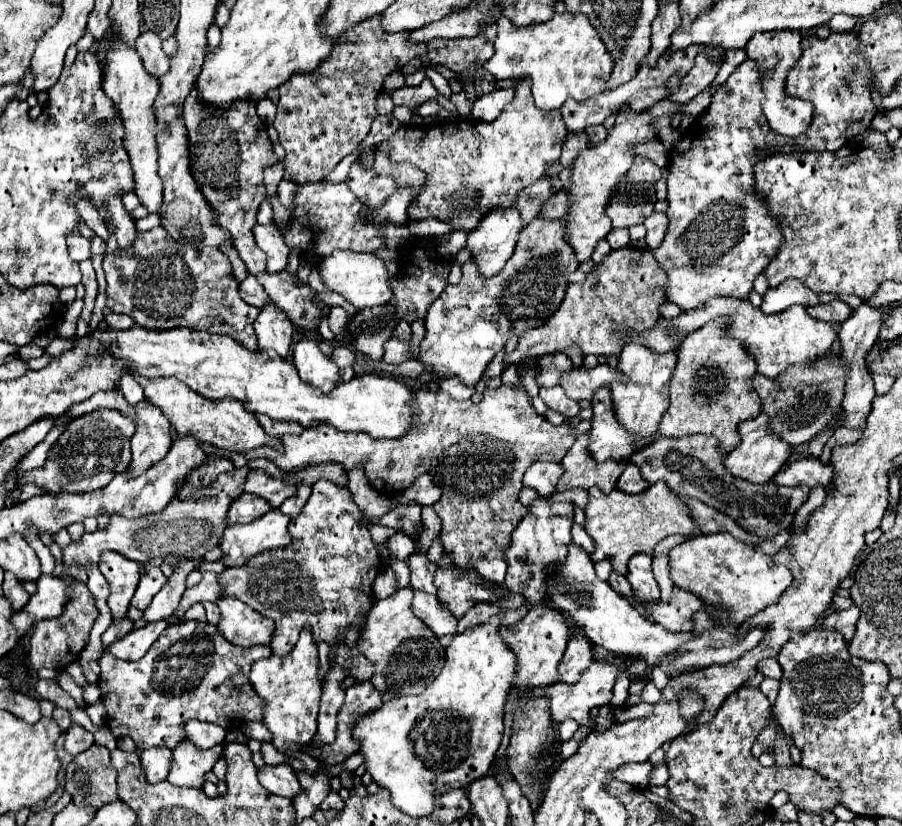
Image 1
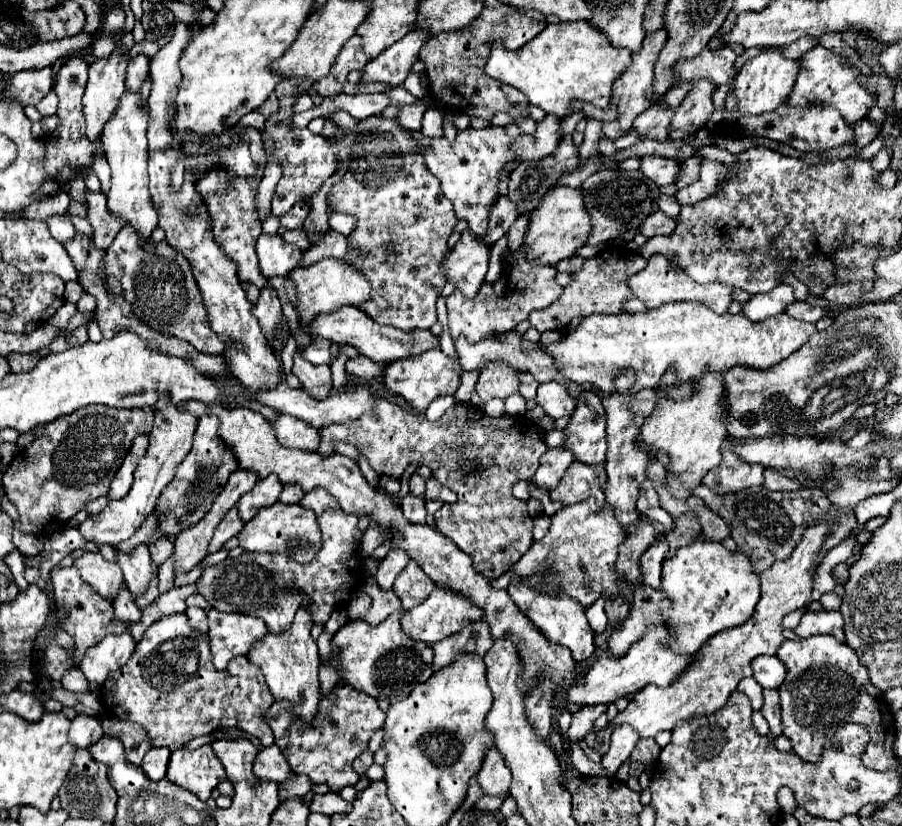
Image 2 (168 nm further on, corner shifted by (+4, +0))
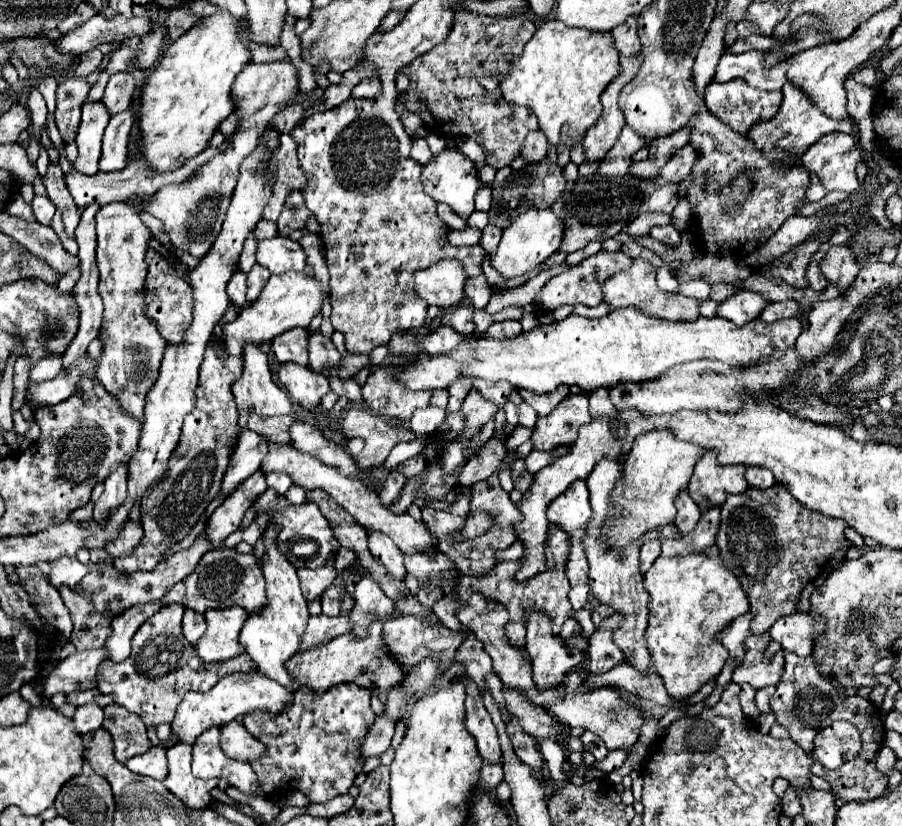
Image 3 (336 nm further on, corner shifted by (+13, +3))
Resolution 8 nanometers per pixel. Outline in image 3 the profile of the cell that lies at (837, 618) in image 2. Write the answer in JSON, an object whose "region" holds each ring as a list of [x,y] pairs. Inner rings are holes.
{"region":[[[796,612],[780,618],[770,628],[770,640],[778,642],[784,652],[794,652],[798,656],[810,656],[814,648],[816,632],[824,632],[824,624],[816,622],[810,612]]]}

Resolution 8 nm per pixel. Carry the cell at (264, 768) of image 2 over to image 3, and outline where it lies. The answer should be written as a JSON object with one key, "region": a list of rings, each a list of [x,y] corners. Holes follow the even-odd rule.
{"region":[[[230,722],[220,730],[220,742],[222,742],[222,752],[232,758],[232,760],[258,760],[264,752],[266,746],[256,740],[240,722]]]}

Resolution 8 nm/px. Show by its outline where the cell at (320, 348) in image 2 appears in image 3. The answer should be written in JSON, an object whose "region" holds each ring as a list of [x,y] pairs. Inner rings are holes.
{"region":[[[292,328],[274,338],[274,354],[278,362],[308,362],[308,332],[304,328]]]}

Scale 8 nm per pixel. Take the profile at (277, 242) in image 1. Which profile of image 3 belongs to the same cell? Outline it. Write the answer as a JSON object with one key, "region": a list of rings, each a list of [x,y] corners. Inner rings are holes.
{"region":[[[274,236],[270,240],[258,242],[256,260],[272,274],[284,274],[288,270],[304,272],[306,268],[306,254],[302,246],[286,236]]]}

